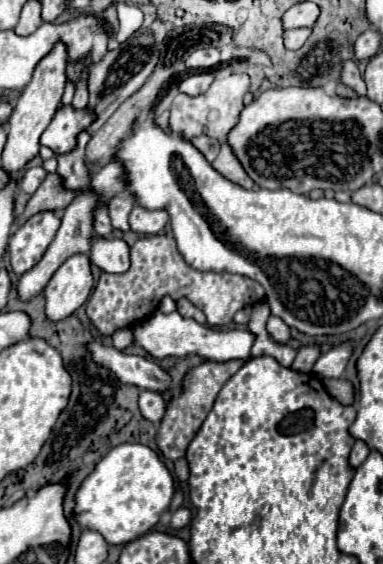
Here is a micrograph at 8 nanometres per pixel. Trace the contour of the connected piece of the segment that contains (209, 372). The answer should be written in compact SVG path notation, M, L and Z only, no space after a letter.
M226 361L226 363L200 363L192 367L182 381L182 389L172 401L166 405L166 415L160 421L160 427L156 431L156 445L162 451L162 455L170 461L176 461L184 457L186 445L190 443L190 437L198 431L198 425L206 419L206 413L210 411L210 405L214 405L214 397L222 389L222 385L244 365L244 361Z

